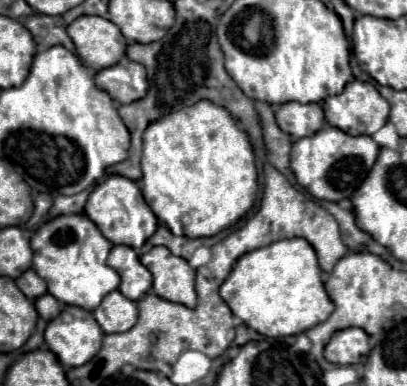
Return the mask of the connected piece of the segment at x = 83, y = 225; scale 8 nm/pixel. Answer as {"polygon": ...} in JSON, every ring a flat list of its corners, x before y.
{"polygon":[[60,215,44,223,32,237,34,269,48,283,48,293,58,301,94,311,110,291,118,289,120,275,106,265,112,243,86,215]]}

